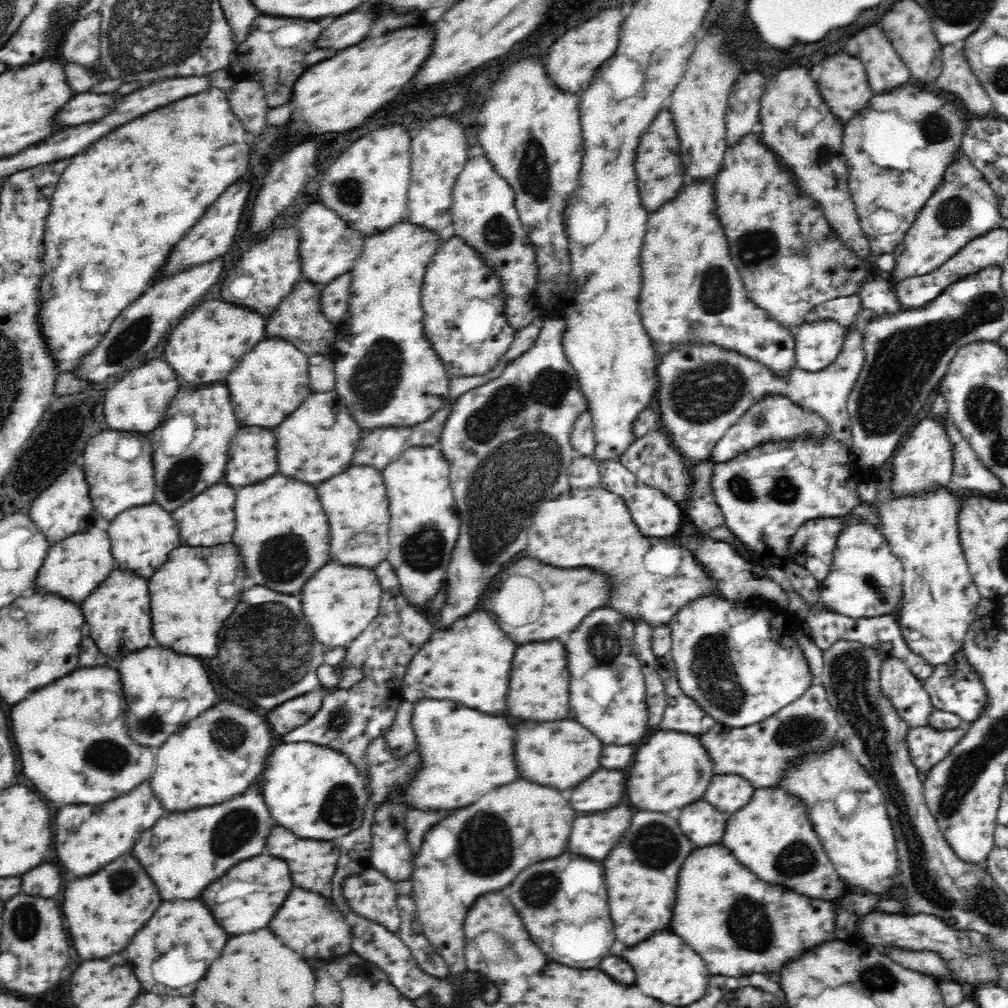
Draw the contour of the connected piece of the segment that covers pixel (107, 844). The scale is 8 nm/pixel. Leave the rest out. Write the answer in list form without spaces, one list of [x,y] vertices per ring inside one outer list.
[[[142,782],[130,794],[118,800],[94,806],[64,806],[56,812],[56,852],[60,864],[74,876],[98,872],[118,856],[126,854],[140,834],[164,816],[164,808],[148,782]]]

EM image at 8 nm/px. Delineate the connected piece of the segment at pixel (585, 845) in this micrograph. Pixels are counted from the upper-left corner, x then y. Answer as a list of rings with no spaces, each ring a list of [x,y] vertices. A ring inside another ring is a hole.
[[[626,806],[580,816],[574,822],[568,848],[576,854],[590,854],[590,858],[594,860],[604,860],[630,828],[632,816],[634,812]]]

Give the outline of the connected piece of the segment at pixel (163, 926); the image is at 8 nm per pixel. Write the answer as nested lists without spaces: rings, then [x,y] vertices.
[[[174,900],[174,902],[162,902],[158,906],[158,912],[154,912],[154,918],[128,944],[126,954],[134,966],[134,974],[138,976],[138,980],[142,982],[142,986],[148,992],[170,994],[170,996],[186,996],[186,992],[192,992],[194,988],[186,986],[186,988],[176,990],[176,988],[168,988],[168,986],[156,982],[154,974],[152,974],[152,962],[156,962],[158,956],[162,956],[164,952],[168,952],[176,946],[184,946],[186,952],[190,956],[194,956],[194,960],[204,960],[206,966],[210,966],[222,954],[222,948],[226,946],[228,938],[230,936],[216,924],[212,912],[204,906],[204,902],[200,902],[200,900]]]

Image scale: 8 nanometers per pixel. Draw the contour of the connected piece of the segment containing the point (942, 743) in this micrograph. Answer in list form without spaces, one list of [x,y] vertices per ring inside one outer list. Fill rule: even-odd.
[[[963,723],[952,730],[938,730],[928,724],[910,728],[907,736],[910,756],[917,770],[923,776],[934,764],[946,755],[964,738],[968,724]]]

